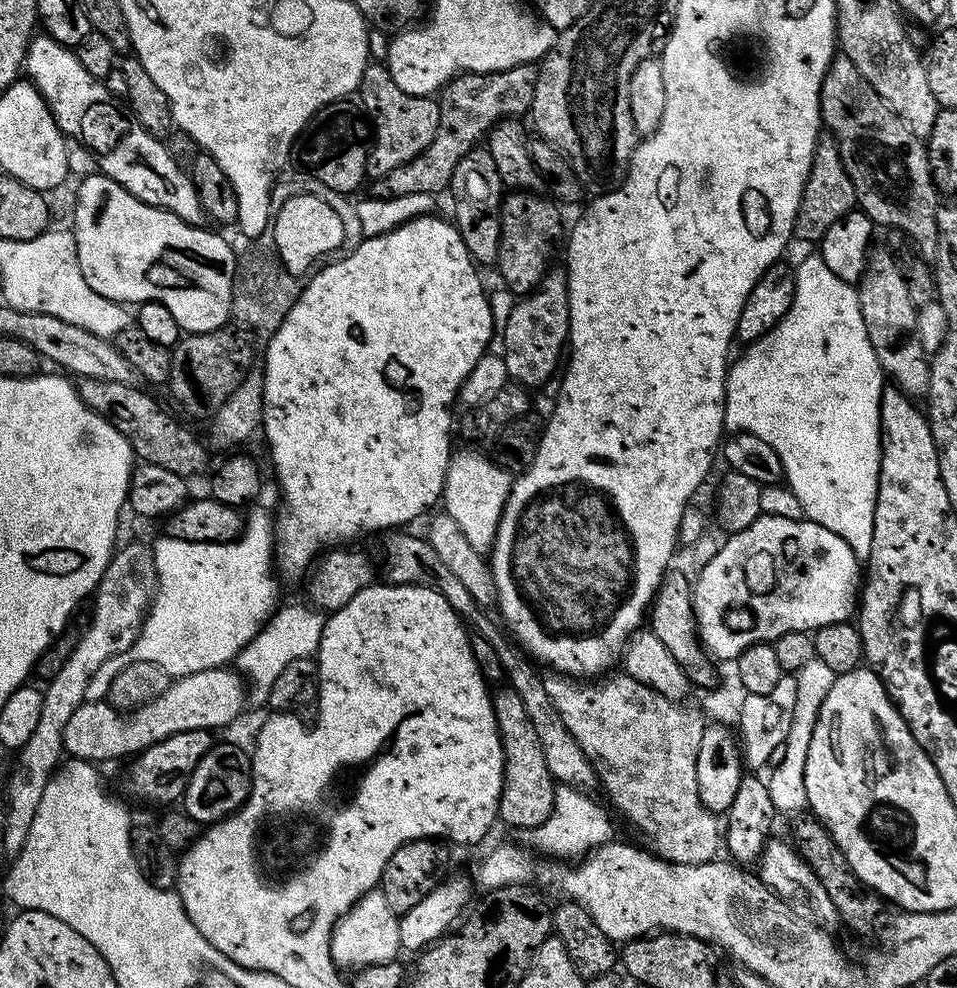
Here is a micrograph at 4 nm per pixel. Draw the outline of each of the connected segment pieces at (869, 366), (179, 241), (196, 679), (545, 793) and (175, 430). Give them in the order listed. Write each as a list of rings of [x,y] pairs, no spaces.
[[[818,254],[806,257],[800,265],[795,265],[794,271],[796,293],[788,313],[762,339],[747,345],[743,349],[744,353],[737,360],[735,357],[731,361],[724,391],[724,427],[729,433],[749,432],[768,443],[782,462],[784,480],[800,501],[803,515],[818,526],[826,526],[826,530],[838,534],[838,538],[842,538],[842,542],[846,542],[846,546],[850,546],[856,557],[864,562],[870,554],[870,538],[874,534],[874,506],[880,473],[880,394],[886,387],[886,377],[874,354],[874,346],[870,346],[870,338],[866,334],[866,322],[862,318],[857,289],[836,277]]]
[[[103,174],[85,176],[79,181],[79,184],[80,189],[76,192],[76,217],[73,218],[72,224],[76,227],[74,239],[76,242],[78,262],[80,263],[82,274],[86,278],[86,282],[90,282],[90,290],[102,294],[102,298],[116,300],[125,306],[139,306],[148,304],[152,300],[158,302],[162,306],[166,306],[166,310],[170,310],[170,314],[174,314],[174,322],[178,322],[178,326],[185,333],[218,331],[229,323],[232,314],[232,287],[234,286],[234,278],[236,277],[236,261],[238,256],[237,253],[232,253],[231,246],[218,233],[207,232],[207,227],[204,226],[187,224],[185,220],[178,218],[172,212],[167,212],[164,208],[155,208],[138,198],[134,198],[134,194],[130,194],[130,190],[126,190],[118,182],[114,182],[109,176]]]
[[[223,666],[177,676],[162,694],[144,704],[137,704],[127,714],[104,700],[88,700],[80,704],[78,710],[70,714],[70,722],[66,722],[64,752],[74,760],[116,760],[119,756],[139,754],[154,742],[165,740],[170,734],[224,728],[246,708],[241,681],[234,672],[232,677],[231,671],[231,667]]]
[[[500,686],[491,693],[494,706],[494,718],[498,726],[498,734],[502,742],[504,755],[504,781],[500,795],[499,823],[509,824],[512,828],[527,830],[537,828],[550,818],[550,810],[554,810],[554,794],[557,785],[550,770],[546,766],[546,754],[542,742],[538,742],[538,733],[534,730],[534,722],[530,722],[530,714],[526,714],[526,706],[522,698],[518,698],[511,686]]]
[[[81,379],[78,384],[80,397],[86,406],[106,418],[132,444],[132,451],[145,464],[162,466],[174,474],[193,478],[208,464],[208,452],[204,444],[184,424],[179,424],[166,409],[148,392],[135,388],[135,383],[106,382]]]

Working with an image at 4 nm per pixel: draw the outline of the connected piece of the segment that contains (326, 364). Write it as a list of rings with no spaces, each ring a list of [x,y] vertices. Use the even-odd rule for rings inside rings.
[[[425,214],[423,216],[416,216],[413,220],[407,220],[405,224],[401,224],[399,228],[383,232],[380,236],[367,237],[361,241],[360,245],[353,252],[341,255],[341,260],[336,260],[333,264],[326,265],[321,272],[313,271],[311,273],[311,276],[313,275],[312,281],[305,288],[303,285],[299,289],[294,306],[286,314],[286,318],[278,326],[276,332],[271,333],[267,337],[268,349],[264,352],[264,365],[262,365],[264,373],[264,418],[262,421],[262,433],[264,432],[265,438],[268,439],[268,452],[272,455],[272,468],[276,471],[276,480],[280,483],[280,496],[284,499],[284,509],[281,510],[280,516],[278,512],[274,520],[274,564],[281,577],[283,577],[282,575],[289,576],[292,580],[298,579],[300,575],[303,577],[309,571],[310,565],[321,553],[331,549],[333,546],[343,545],[345,543],[343,540],[356,540],[359,536],[366,535],[367,532],[381,531],[380,533],[383,533],[385,530],[396,530],[401,526],[408,526],[411,520],[418,519],[427,508],[432,508],[435,504],[437,507],[438,501],[443,497],[444,483],[446,482],[446,474],[448,473],[448,461],[454,451],[454,445],[452,445],[452,400],[454,404],[460,390],[460,383],[464,381],[466,374],[470,374],[470,370],[474,370],[474,362],[478,362],[478,358],[482,358],[485,352],[488,351],[488,343],[492,338],[494,329],[491,306],[489,304],[489,293],[486,290],[484,292],[484,284],[480,281],[479,274],[476,273],[478,271],[476,261],[472,259],[472,255],[466,250],[466,242],[462,242],[462,234],[456,229],[455,223],[451,219],[445,218],[443,220],[442,217],[436,215]]]

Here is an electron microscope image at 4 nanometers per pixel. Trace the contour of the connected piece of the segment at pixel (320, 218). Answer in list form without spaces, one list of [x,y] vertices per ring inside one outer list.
[[[296,194],[286,199],[281,207],[279,205],[272,220],[270,236],[274,238],[275,255],[295,276],[302,276],[305,271],[306,274],[318,258],[336,248],[338,250],[344,242],[342,220],[325,197],[322,199],[314,194]]]

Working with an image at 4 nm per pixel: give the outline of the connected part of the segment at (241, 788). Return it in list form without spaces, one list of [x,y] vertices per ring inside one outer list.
[[[216,742],[210,750],[206,750],[206,754],[202,754],[202,762],[198,762],[198,766],[194,766],[194,774],[190,774],[190,782],[182,797],[182,811],[201,826],[215,824],[242,807],[248,801],[251,789],[251,755],[232,744]]]

